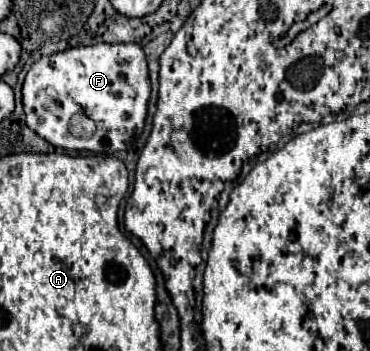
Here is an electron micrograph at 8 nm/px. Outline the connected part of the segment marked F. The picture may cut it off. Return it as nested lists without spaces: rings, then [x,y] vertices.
[[[98,43],[88,47],[74,47],[62,53],[40,57],[26,75],[22,87],[22,103],[26,113],[26,125],[42,139],[56,147],[112,153],[122,151],[134,143],[142,133],[146,121],[146,107],[150,99],[150,75],[146,55],[136,43]]]

